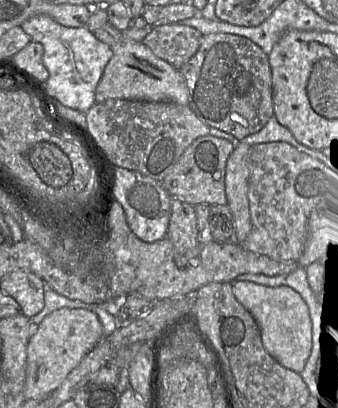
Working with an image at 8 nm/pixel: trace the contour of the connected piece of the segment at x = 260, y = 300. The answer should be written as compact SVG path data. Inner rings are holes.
M242 281L233 282L233 294L256 321L265 351L285 369L306 377L315 356L315 339L309 309L302 297L287 286L271 288Z

